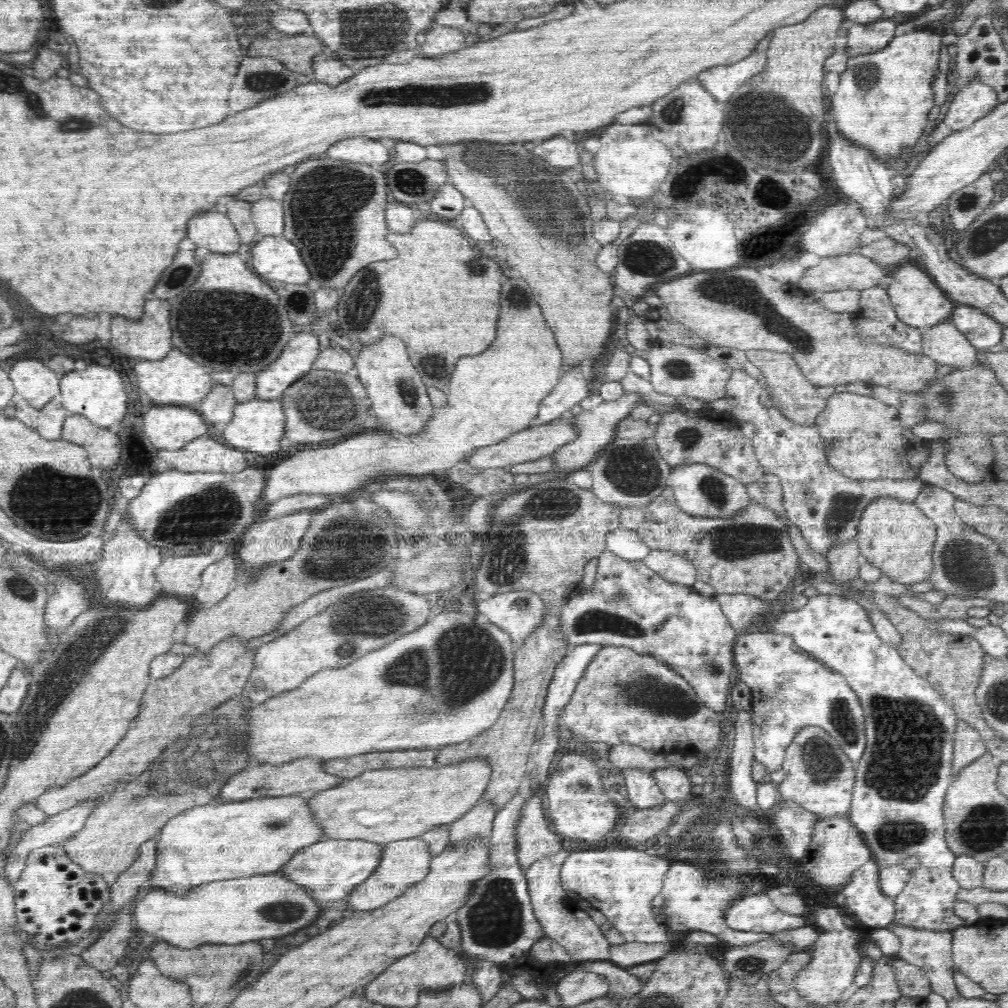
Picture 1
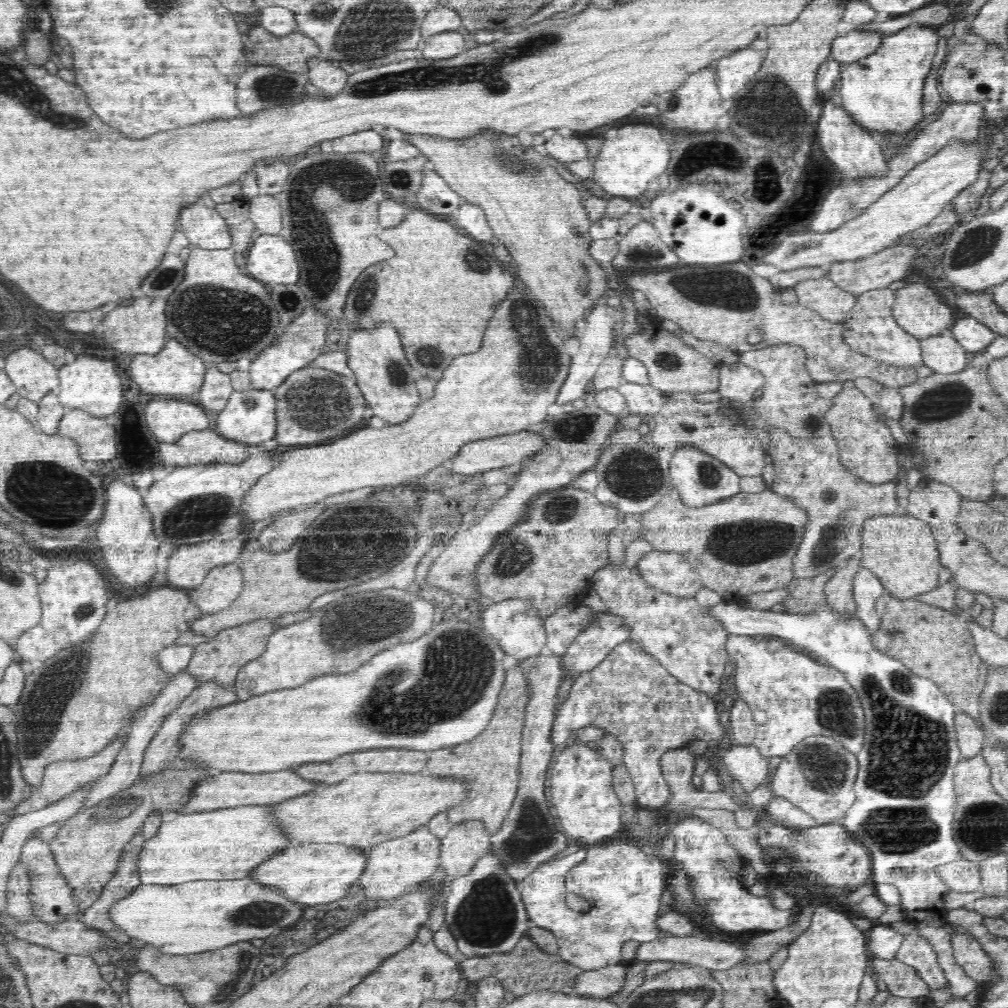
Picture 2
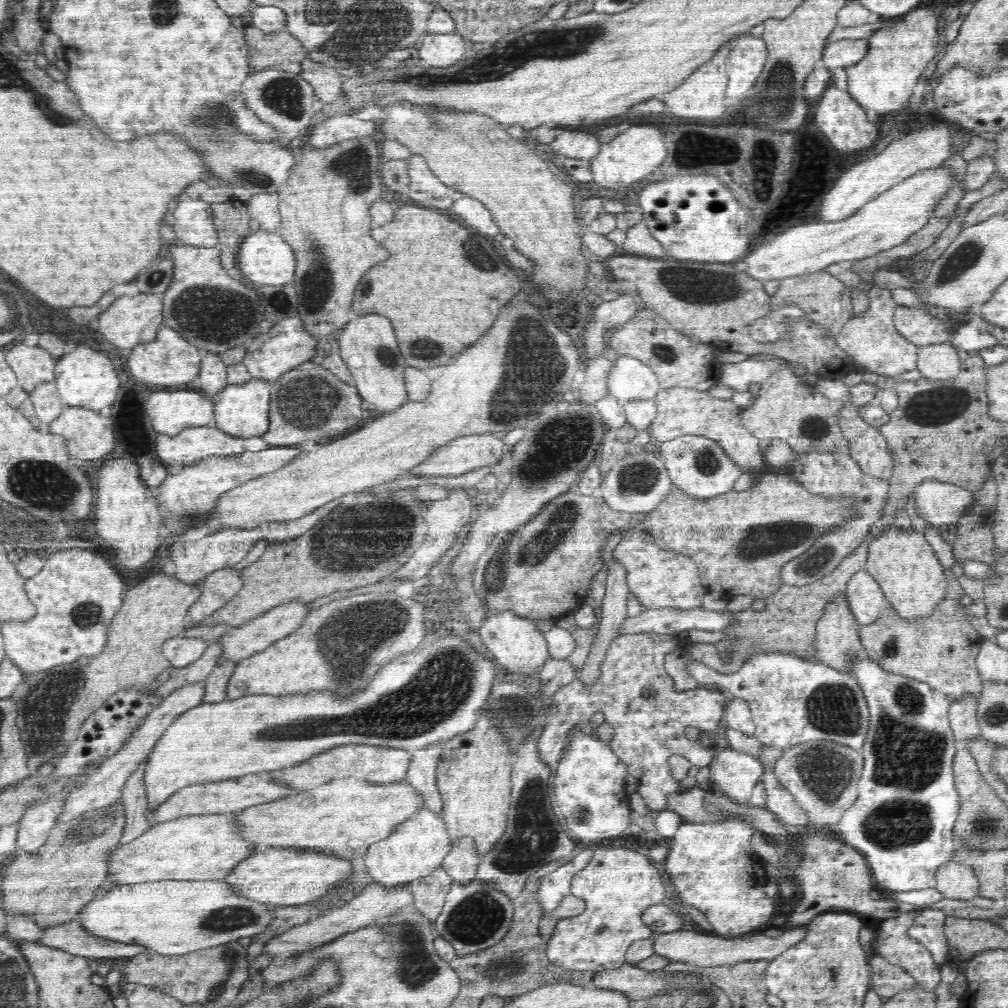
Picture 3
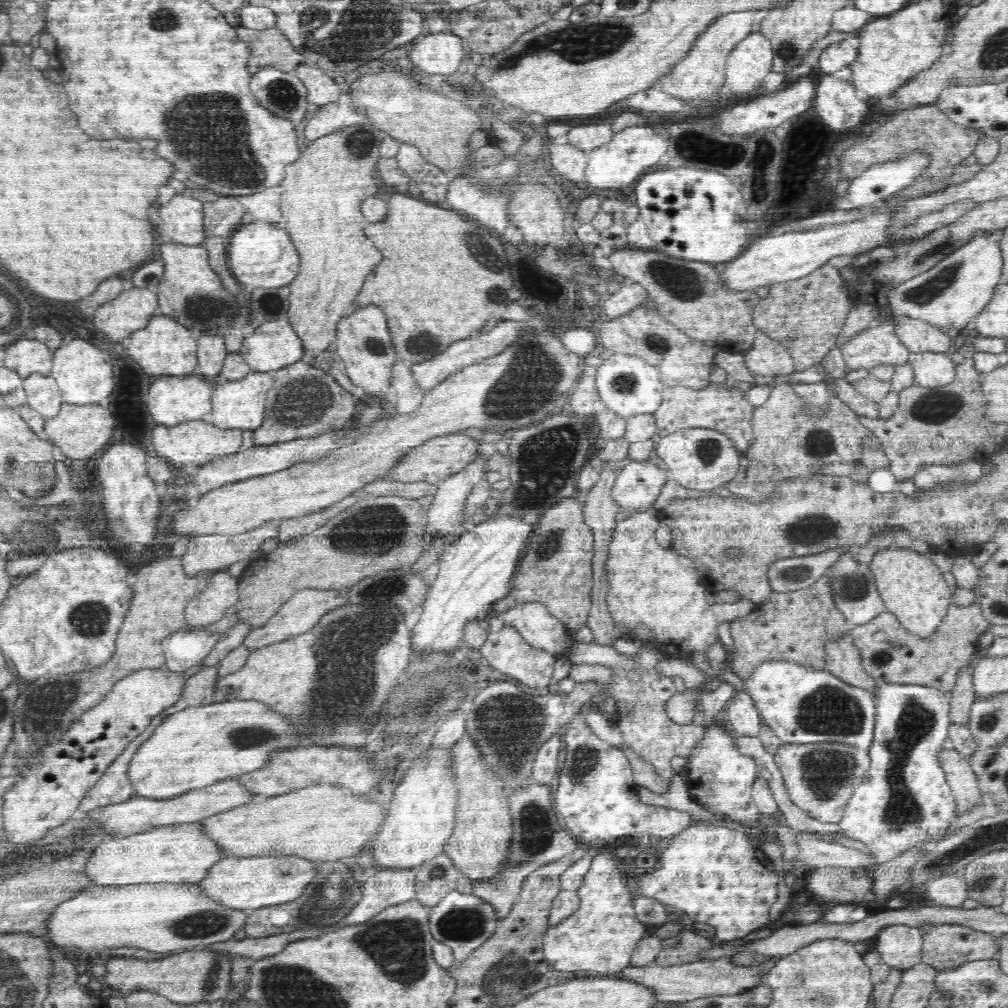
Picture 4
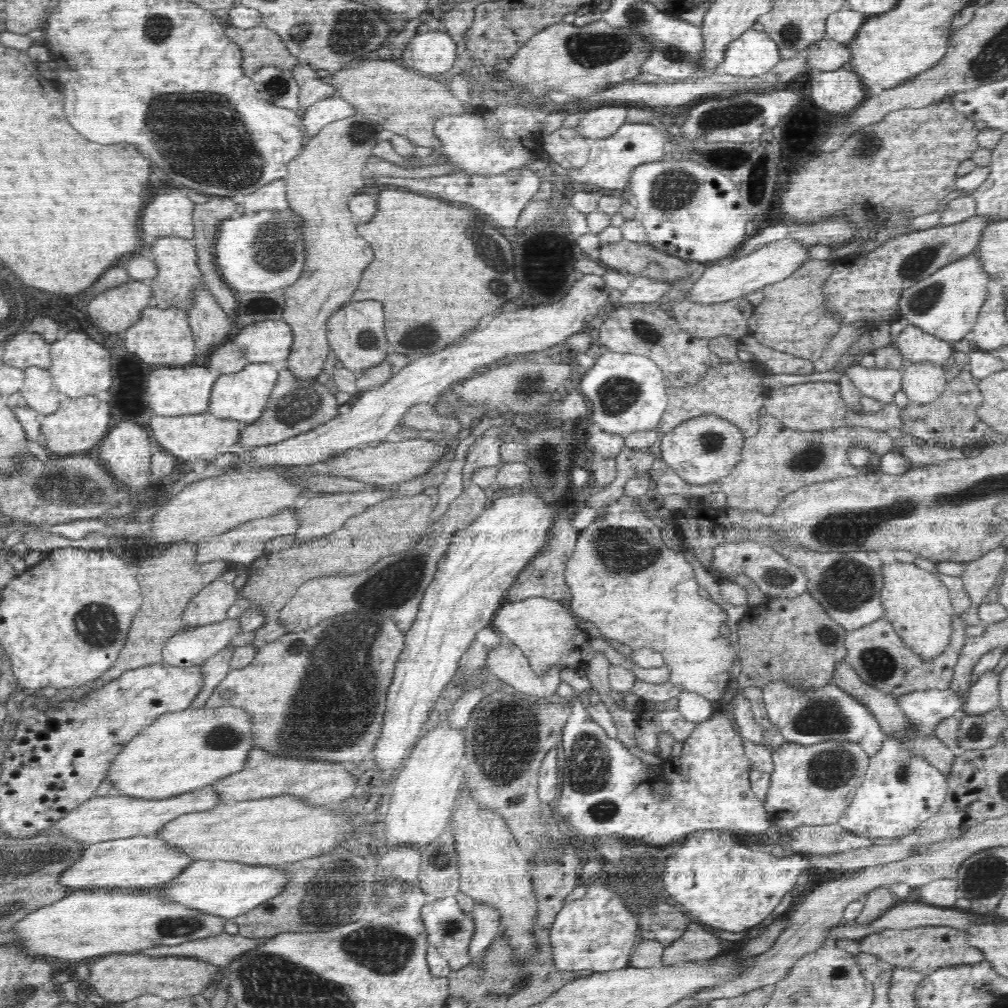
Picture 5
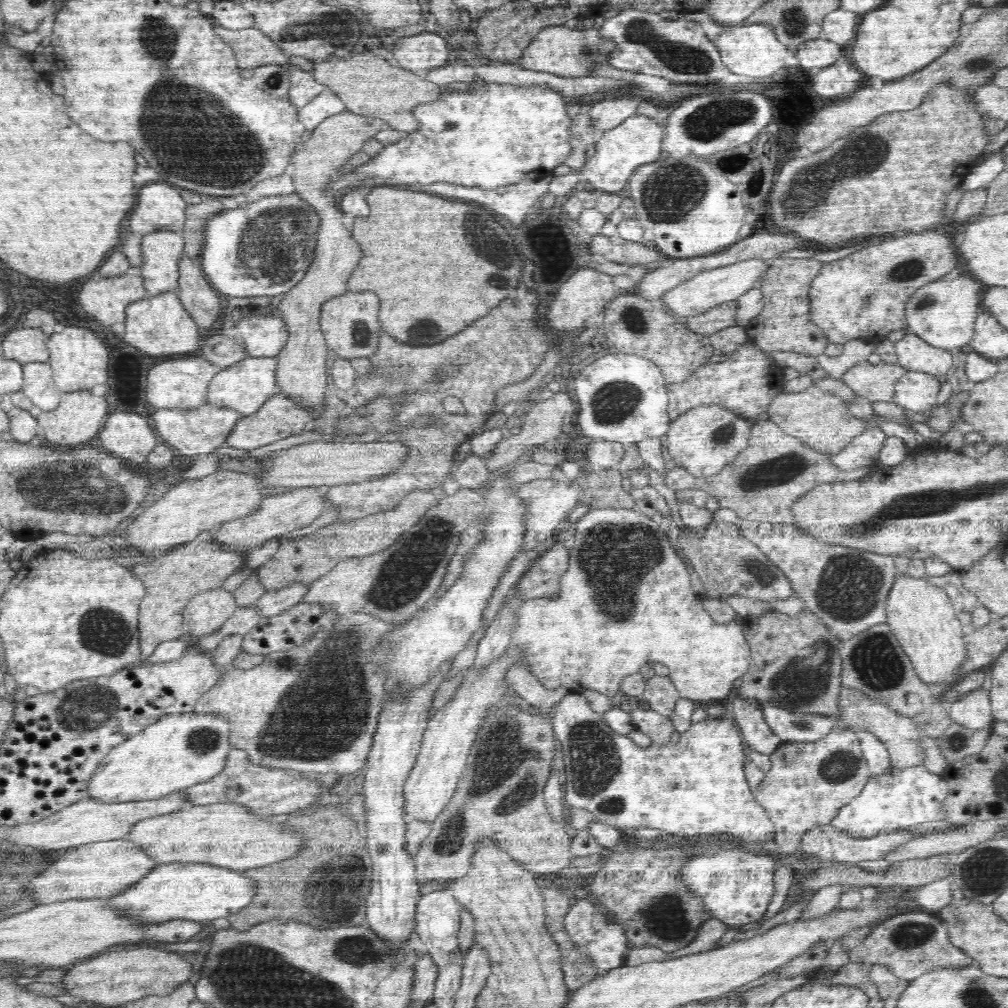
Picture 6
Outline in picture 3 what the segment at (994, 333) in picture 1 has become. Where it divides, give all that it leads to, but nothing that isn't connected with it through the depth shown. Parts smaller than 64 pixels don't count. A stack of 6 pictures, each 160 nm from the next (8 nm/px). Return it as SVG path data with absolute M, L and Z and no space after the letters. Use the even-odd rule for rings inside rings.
M963 323L952 328L950 343L963 355L976 354L983 348L999 344L998 339L989 332L980 332L974 324Z

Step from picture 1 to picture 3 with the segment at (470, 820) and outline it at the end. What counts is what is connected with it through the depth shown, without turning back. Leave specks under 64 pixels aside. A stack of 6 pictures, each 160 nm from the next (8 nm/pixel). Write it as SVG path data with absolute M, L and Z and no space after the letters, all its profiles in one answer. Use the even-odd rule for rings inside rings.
M462 838L454 846L441 864L454 881L466 884L476 878L480 856L477 856L473 838Z

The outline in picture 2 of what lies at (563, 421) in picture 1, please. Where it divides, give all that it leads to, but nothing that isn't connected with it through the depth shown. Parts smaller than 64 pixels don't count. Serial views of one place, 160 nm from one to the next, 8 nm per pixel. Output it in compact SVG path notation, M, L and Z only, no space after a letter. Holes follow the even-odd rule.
M520 431L504 436L477 440L464 445L448 462L442 465L443 471L454 474L478 474L492 469L502 468L514 463L520 463L529 456L544 448L546 441L536 433Z

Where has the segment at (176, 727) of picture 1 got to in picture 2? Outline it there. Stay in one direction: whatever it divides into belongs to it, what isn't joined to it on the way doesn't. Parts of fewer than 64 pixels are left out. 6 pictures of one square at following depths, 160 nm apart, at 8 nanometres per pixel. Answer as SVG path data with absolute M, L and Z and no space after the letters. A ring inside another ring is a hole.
M258 619L248 624L225 628L211 636L209 641L194 647L193 658L185 670L188 671L188 675L196 677L196 686L210 681L233 686L238 671L252 660L258 659L265 652L269 636L276 630L272 619ZM127 733L123 735L123 737L106 745L104 749L97 752L95 755L92 755L90 758L75 761L56 761L49 764L49 766L45 768L42 782L30 793L30 796L28 796L22 804L13 810L13 816L15 817L26 814L27 812L39 811L48 806L55 805L58 800L70 796L71 792L77 791L78 788L84 786L84 784L92 783L93 780L110 772L117 754L121 751L121 748L126 742Z

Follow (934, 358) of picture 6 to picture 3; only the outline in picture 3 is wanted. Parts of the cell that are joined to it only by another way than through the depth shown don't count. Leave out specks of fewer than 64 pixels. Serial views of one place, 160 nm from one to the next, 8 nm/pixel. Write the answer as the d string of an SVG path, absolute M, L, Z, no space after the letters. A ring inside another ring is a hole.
M897 306L894 312L894 327L900 335L916 346L922 347L928 344L942 344L950 342L952 328L945 321L938 319L935 312L920 310L919 308L908 308L907 306Z

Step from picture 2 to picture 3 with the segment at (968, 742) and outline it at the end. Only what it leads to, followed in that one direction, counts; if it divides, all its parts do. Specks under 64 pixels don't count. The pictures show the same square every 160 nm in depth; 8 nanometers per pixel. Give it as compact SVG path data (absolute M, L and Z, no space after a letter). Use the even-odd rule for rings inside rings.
M964 695L960 700L951 701L948 716L956 744L959 748L966 748L967 740L979 735L977 699Z

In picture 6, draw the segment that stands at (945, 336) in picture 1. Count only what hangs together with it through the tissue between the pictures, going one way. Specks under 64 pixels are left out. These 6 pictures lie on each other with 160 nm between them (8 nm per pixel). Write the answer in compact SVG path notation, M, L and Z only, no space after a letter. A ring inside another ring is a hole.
M907 371L896 381L893 403L901 409L925 413L936 404L942 378L924 372Z

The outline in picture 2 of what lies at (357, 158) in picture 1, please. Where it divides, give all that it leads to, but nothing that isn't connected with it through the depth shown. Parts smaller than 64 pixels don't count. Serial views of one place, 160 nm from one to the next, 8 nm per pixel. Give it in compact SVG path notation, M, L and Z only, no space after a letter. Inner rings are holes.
M376 130L353 132L348 136L341 136L332 140L325 140L318 144L317 150L328 152L370 152L374 153L380 150L384 144L388 144Z

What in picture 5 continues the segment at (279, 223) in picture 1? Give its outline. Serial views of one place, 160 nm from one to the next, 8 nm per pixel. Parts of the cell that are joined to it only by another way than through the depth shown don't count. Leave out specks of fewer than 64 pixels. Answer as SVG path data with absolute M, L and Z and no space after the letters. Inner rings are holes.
M284 179L274 180L252 192L246 194L244 199L245 212L253 213L258 211L279 211L288 209L288 199L286 199L286 183Z

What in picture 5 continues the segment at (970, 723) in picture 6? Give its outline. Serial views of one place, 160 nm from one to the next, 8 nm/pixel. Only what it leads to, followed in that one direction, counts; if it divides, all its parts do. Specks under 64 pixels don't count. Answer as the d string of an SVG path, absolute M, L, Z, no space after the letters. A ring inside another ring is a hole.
M993 670L978 676L978 680L970 686L965 703L960 710L961 715L986 714L998 705L999 674Z

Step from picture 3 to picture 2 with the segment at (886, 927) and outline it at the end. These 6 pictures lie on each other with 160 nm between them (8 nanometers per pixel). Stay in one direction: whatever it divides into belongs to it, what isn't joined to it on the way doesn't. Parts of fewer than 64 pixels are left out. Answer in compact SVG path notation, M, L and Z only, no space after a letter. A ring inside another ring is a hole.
M905 918L903 921L888 924L894 930L906 935L901 947L896 953L896 958L915 968L918 976L931 988L939 989L949 984L945 972L940 968L937 954L932 945L915 932L914 922Z

